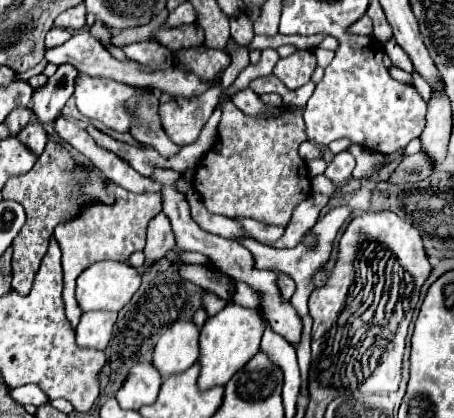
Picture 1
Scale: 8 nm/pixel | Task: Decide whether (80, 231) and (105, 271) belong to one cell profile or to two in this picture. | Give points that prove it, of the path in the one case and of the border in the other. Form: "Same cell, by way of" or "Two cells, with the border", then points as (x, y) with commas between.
Two cells, with the border (82, 313), (75, 298), (76, 281), (81, 272), (98, 261), (127, 261)

